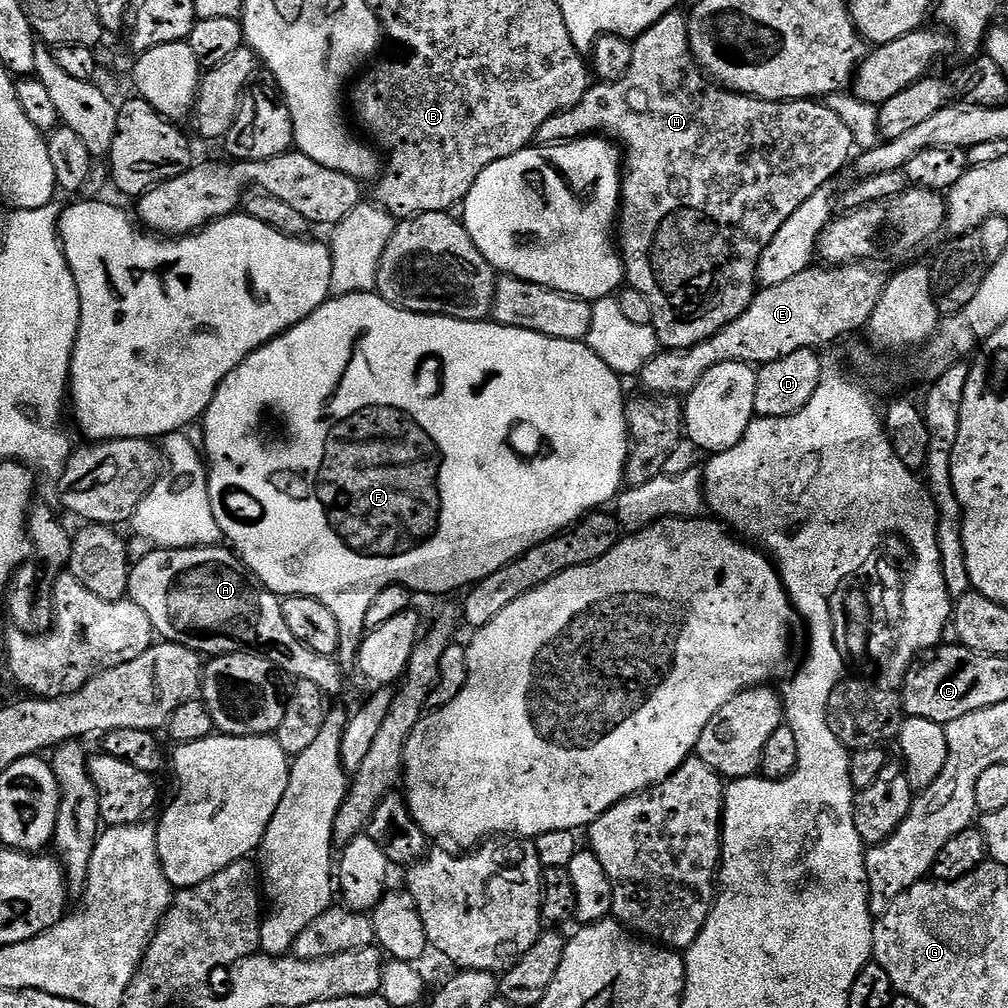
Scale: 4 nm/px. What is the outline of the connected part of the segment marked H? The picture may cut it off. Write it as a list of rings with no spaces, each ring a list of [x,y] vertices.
[[[673,10],[666,13],[661,20],[654,22],[654,26],[650,26],[641,36],[635,37],[632,49],[634,50],[634,58],[630,62],[630,70],[626,70],[626,74],[622,78],[611,82],[596,82],[589,87],[588,93],[582,98],[582,102],[578,102],[578,106],[574,106],[565,112],[554,114],[554,118],[546,118],[546,122],[542,122],[542,126],[538,130],[535,143],[540,146],[550,144],[562,144],[569,140],[578,140],[581,138],[592,138],[597,134],[603,134],[605,137],[611,138],[622,149],[622,179],[620,181],[620,211],[618,213],[618,251],[621,260],[624,261],[624,279],[627,287],[638,290],[638,294],[646,294],[646,302],[650,302],[650,310],[654,310],[654,318],[652,319],[652,329],[658,334],[661,345],[665,349],[675,350],[678,348],[693,348],[698,346],[704,340],[708,340],[714,334],[718,334],[718,330],[722,330],[726,326],[730,326],[730,322],[734,322],[734,318],[738,318],[750,306],[750,302],[755,298],[758,291],[758,281],[756,278],[756,264],[762,258],[762,250],[766,250],[766,246],[774,238],[774,234],[778,234],[778,230],[782,230],[782,222],[786,222],[786,218],[790,218],[790,214],[794,214],[794,210],[798,210],[798,206],[802,206],[802,202],[806,202],[806,198],[810,198],[815,192],[821,191],[828,183],[843,170],[849,167],[850,161],[853,159],[852,152],[852,128],[835,112],[832,108],[827,108],[827,103],[811,100],[757,100],[754,96],[743,96],[740,92],[729,92],[728,89],[720,87],[715,80],[704,75],[703,68],[697,64],[696,59],[692,56],[692,51],[688,45],[688,17],[680,10]]]

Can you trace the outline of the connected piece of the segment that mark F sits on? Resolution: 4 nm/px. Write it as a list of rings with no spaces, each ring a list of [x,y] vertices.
[[[359,292],[349,296],[329,298],[322,307],[314,310],[314,314],[310,314],[298,326],[284,332],[277,340],[271,340],[254,354],[250,354],[250,358],[246,358],[241,362],[216,387],[214,398],[202,417],[202,425],[204,424],[202,452],[206,457],[208,470],[210,510],[214,514],[214,522],[218,522],[221,537],[231,545],[236,555],[248,567],[248,571],[269,592],[274,592],[281,598],[286,596],[309,596],[318,602],[322,602],[322,606],[326,606],[326,610],[330,610],[330,614],[334,614],[334,619],[338,621],[338,634],[340,635],[339,659],[352,662],[355,661],[356,652],[360,649],[360,642],[366,635],[366,614],[370,610],[370,602],[374,602],[375,596],[381,590],[386,590],[386,586],[400,584],[403,588],[409,589],[416,594],[419,594],[419,592],[452,592],[455,588],[467,589],[469,586],[478,583],[482,578],[494,574],[494,570],[506,566],[514,558],[526,554],[526,550],[530,550],[534,546],[546,542],[550,537],[571,528],[577,520],[584,519],[589,512],[603,509],[615,501],[625,487],[624,467],[628,461],[628,445],[630,443],[626,395],[624,396],[624,388],[620,384],[623,383],[618,373],[610,370],[610,366],[606,366],[606,362],[602,362],[602,358],[598,358],[598,354],[594,354],[594,350],[590,350],[587,343],[579,340],[559,340],[530,330],[507,328],[501,324],[483,320],[455,320],[449,316],[425,316],[423,312],[405,312],[403,308],[386,302],[376,292]]]

